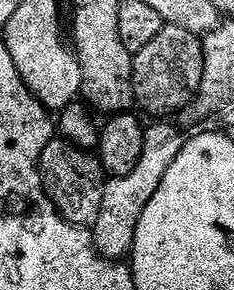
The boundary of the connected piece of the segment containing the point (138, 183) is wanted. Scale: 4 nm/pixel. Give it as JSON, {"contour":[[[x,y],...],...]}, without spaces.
{"contour":[[[158,120],[155,126],[147,125],[144,136],[144,152],[140,156],[140,164],[136,164],[136,169],[128,172],[128,176],[110,178],[104,188],[104,196],[100,200],[100,216],[92,228],[94,235],[94,246],[98,253],[104,258],[111,260],[126,260],[131,257],[134,241],[136,240],[136,224],[140,224],[140,216],[144,216],[144,208],[148,208],[148,200],[156,196],[156,188],[160,188],[160,180],[164,180],[164,175],[168,173],[168,168],[172,168],[172,162],[176,156],[180,156],[184,145],[184,137],[174,126],[169,126],[169,121]]]}

